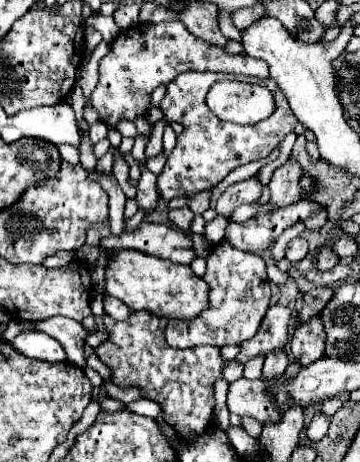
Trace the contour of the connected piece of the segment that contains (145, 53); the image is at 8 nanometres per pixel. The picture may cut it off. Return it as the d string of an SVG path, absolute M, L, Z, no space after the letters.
M173 20L173 22L159 22L159 24L137 24L129 30L119 32L119 36L111 42L109 52L101 58L99 62L99 82L97 88L91 94L91 104L93 108L99 112L99 118L105 124L117 124L121 120L135 120L137 116L145 116L149 110L149 100L151 100L151 92L161 86L161 84L169 84L171 80L175 80L179 74L183 72L233 72L233 74L253 74L257 78L267 78L269 76L269 68L261 62L261 60L253 60L246 54L230 55L221 47L211 46L199 38L195 38L193 34L189 34L189 30L183 28L181 20Z

